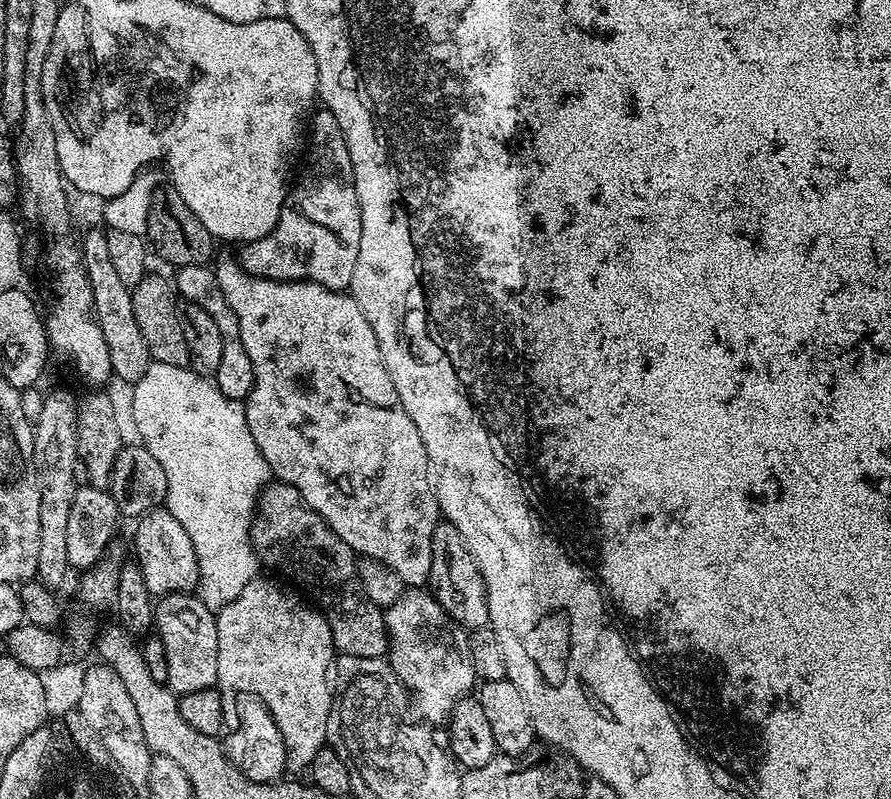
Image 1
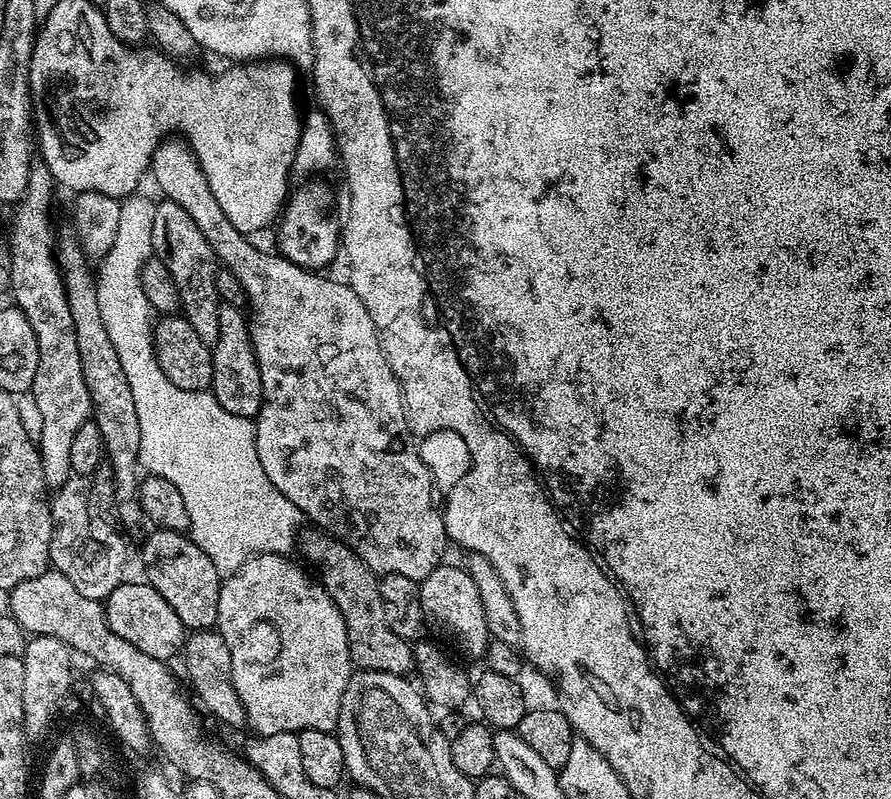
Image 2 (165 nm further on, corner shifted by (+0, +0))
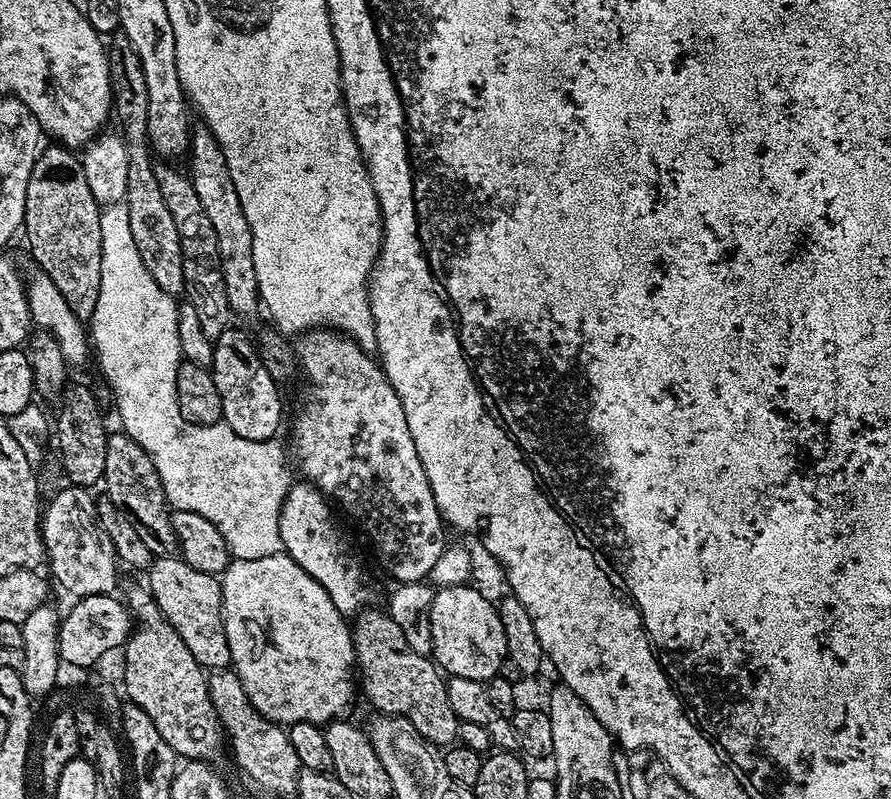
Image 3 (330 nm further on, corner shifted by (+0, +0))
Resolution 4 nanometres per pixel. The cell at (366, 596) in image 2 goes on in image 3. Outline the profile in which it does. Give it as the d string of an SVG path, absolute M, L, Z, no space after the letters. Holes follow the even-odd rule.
M373 606L356 613L351 621L352 645L356 651L355 667L358 669L358 684L377 713L386 716L401 716L409 720L426 738L437 746L452 746L457 743L460 721L450 710L450 698L445 677L429 657L414 654L406 634L387 611L380 612Z

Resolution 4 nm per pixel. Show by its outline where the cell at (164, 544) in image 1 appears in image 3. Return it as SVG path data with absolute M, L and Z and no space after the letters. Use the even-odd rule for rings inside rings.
M162 556L153 559L151 568L147 569L147 583L151 591L158 594L160 609L164 617L172 623L174 630L186 642L191 652L198 653L199 659L208 662L216 660L228 650L228 639L224 633L224 604L220 601L217 589L208 588L204 596L206 577L204 573L194 570L190 565L176 556Z

